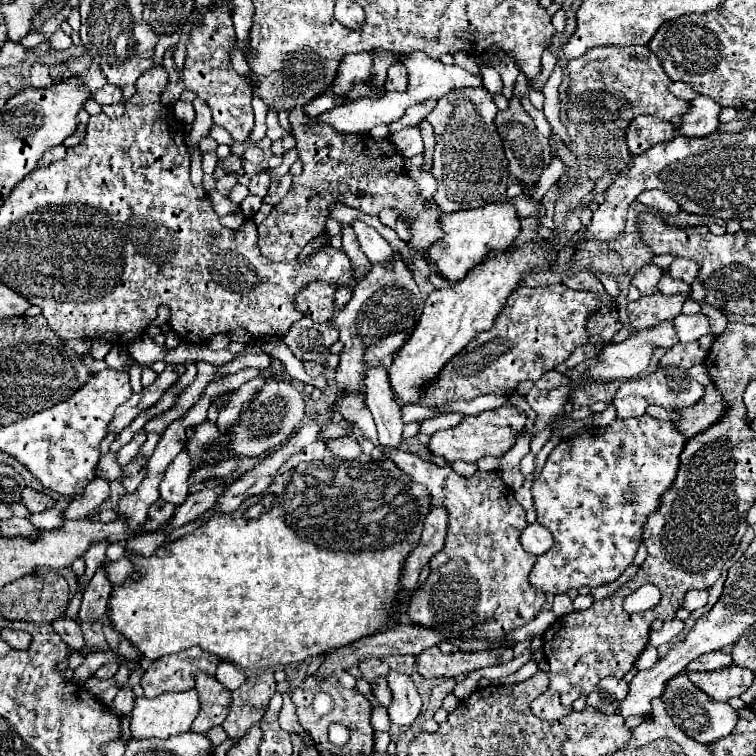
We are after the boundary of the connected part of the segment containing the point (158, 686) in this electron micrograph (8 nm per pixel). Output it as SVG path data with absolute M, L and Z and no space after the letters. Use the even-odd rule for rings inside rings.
M190 647L176 655L164 655L154 661L142 675L140 685L146 697L158 697L160 693L186 691L195 686L195 673L216 675L218 657L204 653L200 647Z

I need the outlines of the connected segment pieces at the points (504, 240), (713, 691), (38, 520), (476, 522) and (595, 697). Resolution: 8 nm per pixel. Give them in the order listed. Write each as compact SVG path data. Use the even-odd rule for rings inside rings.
M490 203L478 209L456 211L452 215L444 213L440 217L440 229L444 231L444 237L430 245L426 257L434 263L434 267L446 281L454 283L460 281L474 265L482 263L488 251L508 249L520 233L520 219L510 203Z
M724 667L720 671L706 671L706 673L688 673L692 683L708 693L716 701L728 701L730 697L742 695L754 681L754 671L748 667Z
M60 499L56 511L44 511L44 513L38 513L38 515L30 515L28 521L38 529L56 529L56 527L62 525L62 519L64 519L62 511L66 509L68 503L70 503L70 499Z
M392 451L392 461L414 481L426 487L432 503L444 503L448 511L448 533L442 551L438 551L430 559L430 575L426 583L416 589L408 601L408 617L412 623L420 623L420 627L444 627L448 631L448 641L486 641L490 649L512 647L508 643L508 633L528 625L536 613L544 605L544 593L534 589L528 581L528 573L536 561L532 553L526 553L520 545L520 533L528 525L524 507L514 499L512 487L508 487L496 471L476 471L472 477L462 477L452 471L450 465L438 467L414 453L408 451ZM472 623L480 623L476 631L464 631L460 639L452 639L452 631L460 631L460 627L472 627Z
M604 677L598 687L586 697L586 705L594 709L608 709L610 713L616 713L616 707L622 703L622 699L628 695L628 683L624 679Z

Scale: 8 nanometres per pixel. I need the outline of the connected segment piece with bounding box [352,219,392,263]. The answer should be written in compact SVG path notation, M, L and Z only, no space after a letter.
M356 219L352 223L352 229L354 229L354 233L356 233L358 241L360 241L360 247L362 247L364 255L372 263L386 263L386 261L392 259L392 247L370 225L366 225L364 221Z

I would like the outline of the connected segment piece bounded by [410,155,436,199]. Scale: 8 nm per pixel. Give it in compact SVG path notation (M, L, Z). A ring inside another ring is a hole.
M422 155L412 157L410 177L418 185L418 189L420 189L420 199L428 199L436 191L436 179L434 179L434 175L430 171L420 171L420 165L422 165Z

